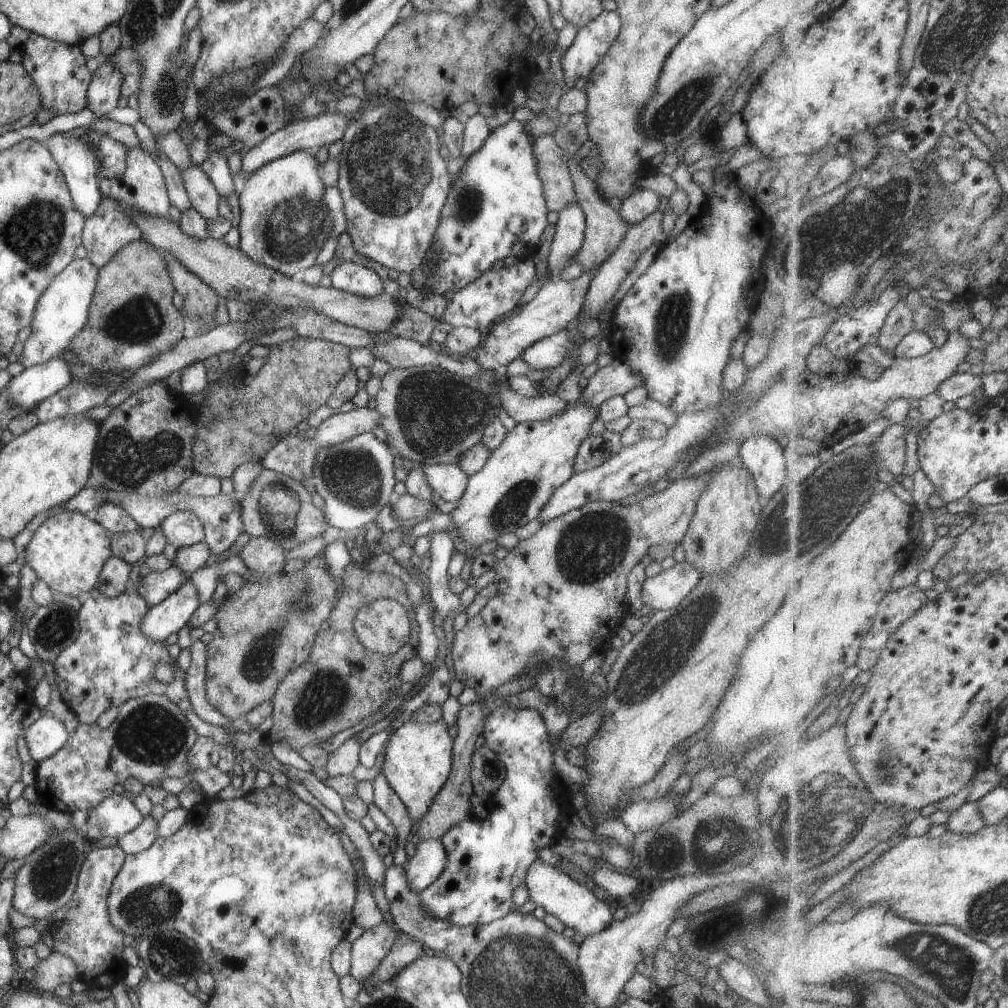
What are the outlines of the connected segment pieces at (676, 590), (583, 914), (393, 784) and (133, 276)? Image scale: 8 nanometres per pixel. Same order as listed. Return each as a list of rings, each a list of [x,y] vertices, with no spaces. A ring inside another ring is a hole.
[[[683,560],[656,576],[645,578],[639,598],[652,612],[674,608],[691,593],[701,576],[687,560]]]
[[[538,859],[531,862],[531,866],[525,870],[525,880],[523,883],[527,887],[529,900],[536,906],[541,906],[546,914],[553,915],[565,927],[571,928],[575,933],[583,936],[599,933],[599,930],[611,926],[613,918],[605,902],[597,900],[592,891],[575,880],[571,880],[568,874],[553,868],[545,866]]]
[[[408,719],[389,736],[382,774],[399,801],[403,802],[413,823],[427,812],[431,800],[447,781],[452,766],[452,750],[452,740],[447,733],[446,724],[441,719],[425,724]]]
[[[142,239],[129,242],[98,269],[87,320],[67,349],[94,372],[131,376],[141,366],[159,360],[190,332],[183,313],[172,304],[173,294],[162,252]]]

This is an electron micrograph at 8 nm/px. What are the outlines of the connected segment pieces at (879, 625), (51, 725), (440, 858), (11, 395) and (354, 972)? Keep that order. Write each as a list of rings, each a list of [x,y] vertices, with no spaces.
[[[916,585],[894,589],[887,594],[887,598],[883,598],[879,606],[873,630],[867,634],[856,670],[871,670],[879,662],[879,658],[882,658],[883,650],[886,650],[887,644],[899,628],[907,624],[909,618],[919,614],[919,610],[927,606],[931,599],[932,595]]]
[[[43,716],[37,719],[23,732],[25,743],[29,756],[39,763],[55,754],[65,742],[67,742],[68,733],[63,726],[63,722],[53,716]]]
[[[439,839],[420,841],[416,845],[415,854],[405,862],[405,880],[411,890],[419,893],[431,882],[439,878],[447,862],[447,852]]]
[[[51,358],[42,364],[25,368],[9,378],[4,387],[5,396],[15,406],[29,411],[37,403],[71,382],[69,366],[62,359]]]
[[[383,919],[351,942],[349,975],[359,984],[367,982],[375,974],[375,968],[389,952],[393,940],[397,938],[396,928]]]

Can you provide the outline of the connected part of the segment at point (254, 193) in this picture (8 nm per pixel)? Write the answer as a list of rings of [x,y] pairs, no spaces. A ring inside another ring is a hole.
[[[305,148],[291,154],[263,162],[262,166],[239,183],[238,206],[240,220],[239,248],[247,258],[259,265],[267,266],[285,276],[298,276],[304,269],[310,268],[332,229],[332,217],[329,208],[323,204],[323,182],[321,182],[320,165],[314,158],[314,152]]]

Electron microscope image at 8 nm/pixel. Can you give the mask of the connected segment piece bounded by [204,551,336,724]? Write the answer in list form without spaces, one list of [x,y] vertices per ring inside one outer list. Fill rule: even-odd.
[[[323,551],[315,554],[296,572],[280,571],[271,575],[246,569],[241,588],[225,596],[218,606],[213,616],[217,628],[213,639],[205,646],[204,692],[207,704],[233,723],[239,723],[251,708],[270,700],[283,676],[296,670],[307,659],[321,624],[329,617],[335,604],[336,584],[324,556]]]

